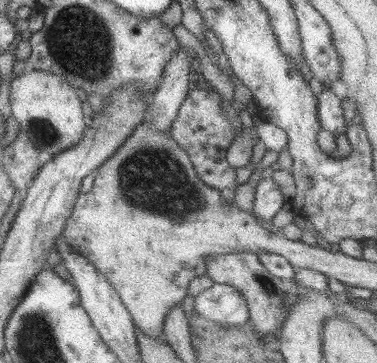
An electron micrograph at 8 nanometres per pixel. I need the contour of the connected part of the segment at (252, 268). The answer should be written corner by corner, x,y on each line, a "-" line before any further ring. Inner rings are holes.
242,251
211,256
206,261
205,274
214,283
222,283
236,287
246,299
250,311
250,319
254,323
258,331
257,333
262,336
271,335
271,337
277,339
279,326
283,325
287,319
292,305
298,300
298,294
289,295
287,293
287,282
273,275
259,261
256,253
-
283,301
285,301
285,304
283,304
-
285,309
287,312
285,312

